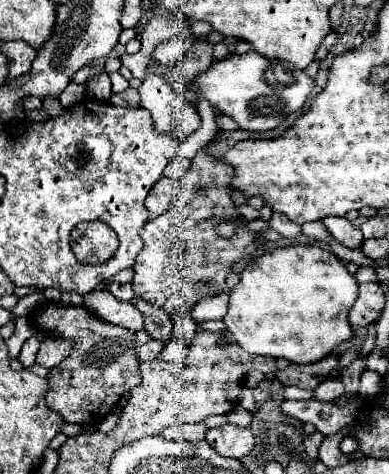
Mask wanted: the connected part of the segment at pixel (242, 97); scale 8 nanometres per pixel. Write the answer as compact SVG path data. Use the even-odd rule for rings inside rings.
M249 51L245 55L233 55L225 61L213 63L207 73L197 77L195 85L215 109L231 117L241 129L269 131L279 127L289 113L305 107L315 81L303 69L293 67L293 63L269 61L257 51Z

